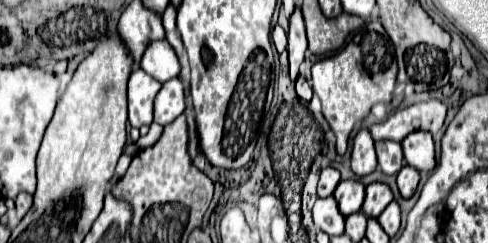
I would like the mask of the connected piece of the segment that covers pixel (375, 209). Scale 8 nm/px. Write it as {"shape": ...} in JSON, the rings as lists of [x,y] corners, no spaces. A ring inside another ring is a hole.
{"shape":[[[374,182],[366,186],[366,200],[364,200],[362,210],[366,216],[378,218],[390,200],[392,200],[392,190],[388,188],[388,184]]]}

